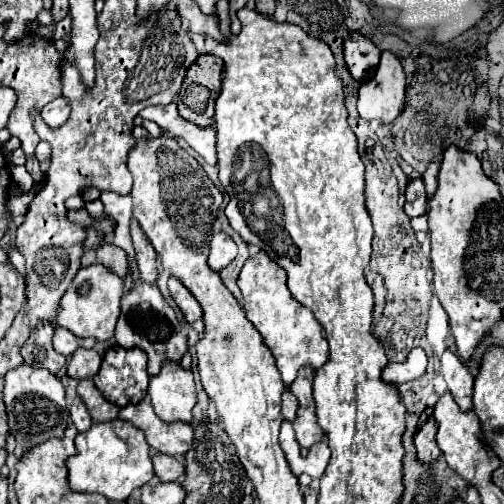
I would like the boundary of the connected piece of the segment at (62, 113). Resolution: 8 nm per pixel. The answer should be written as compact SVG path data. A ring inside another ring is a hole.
M57 97L55 101L47 103L47 107L41 109L41 117L49 127L61 127L69 119L69 101L65 97Z

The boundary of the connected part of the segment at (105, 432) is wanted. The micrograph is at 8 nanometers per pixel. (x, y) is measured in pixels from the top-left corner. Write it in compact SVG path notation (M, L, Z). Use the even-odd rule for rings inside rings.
M115 419L107 423L93 423L89 431L77 435L75 447L77 455L67 459L69 487L85 487L77 489L81 493L99 493L113 501L125 501L133 493L133 489L143 487L155 477L149 457L149 445L143 433L129 421Z

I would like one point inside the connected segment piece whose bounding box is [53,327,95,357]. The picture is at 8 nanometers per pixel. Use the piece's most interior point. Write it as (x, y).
(66, 343)

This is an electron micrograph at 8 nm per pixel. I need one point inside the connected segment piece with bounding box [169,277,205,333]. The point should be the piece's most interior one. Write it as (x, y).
(185, 301)

